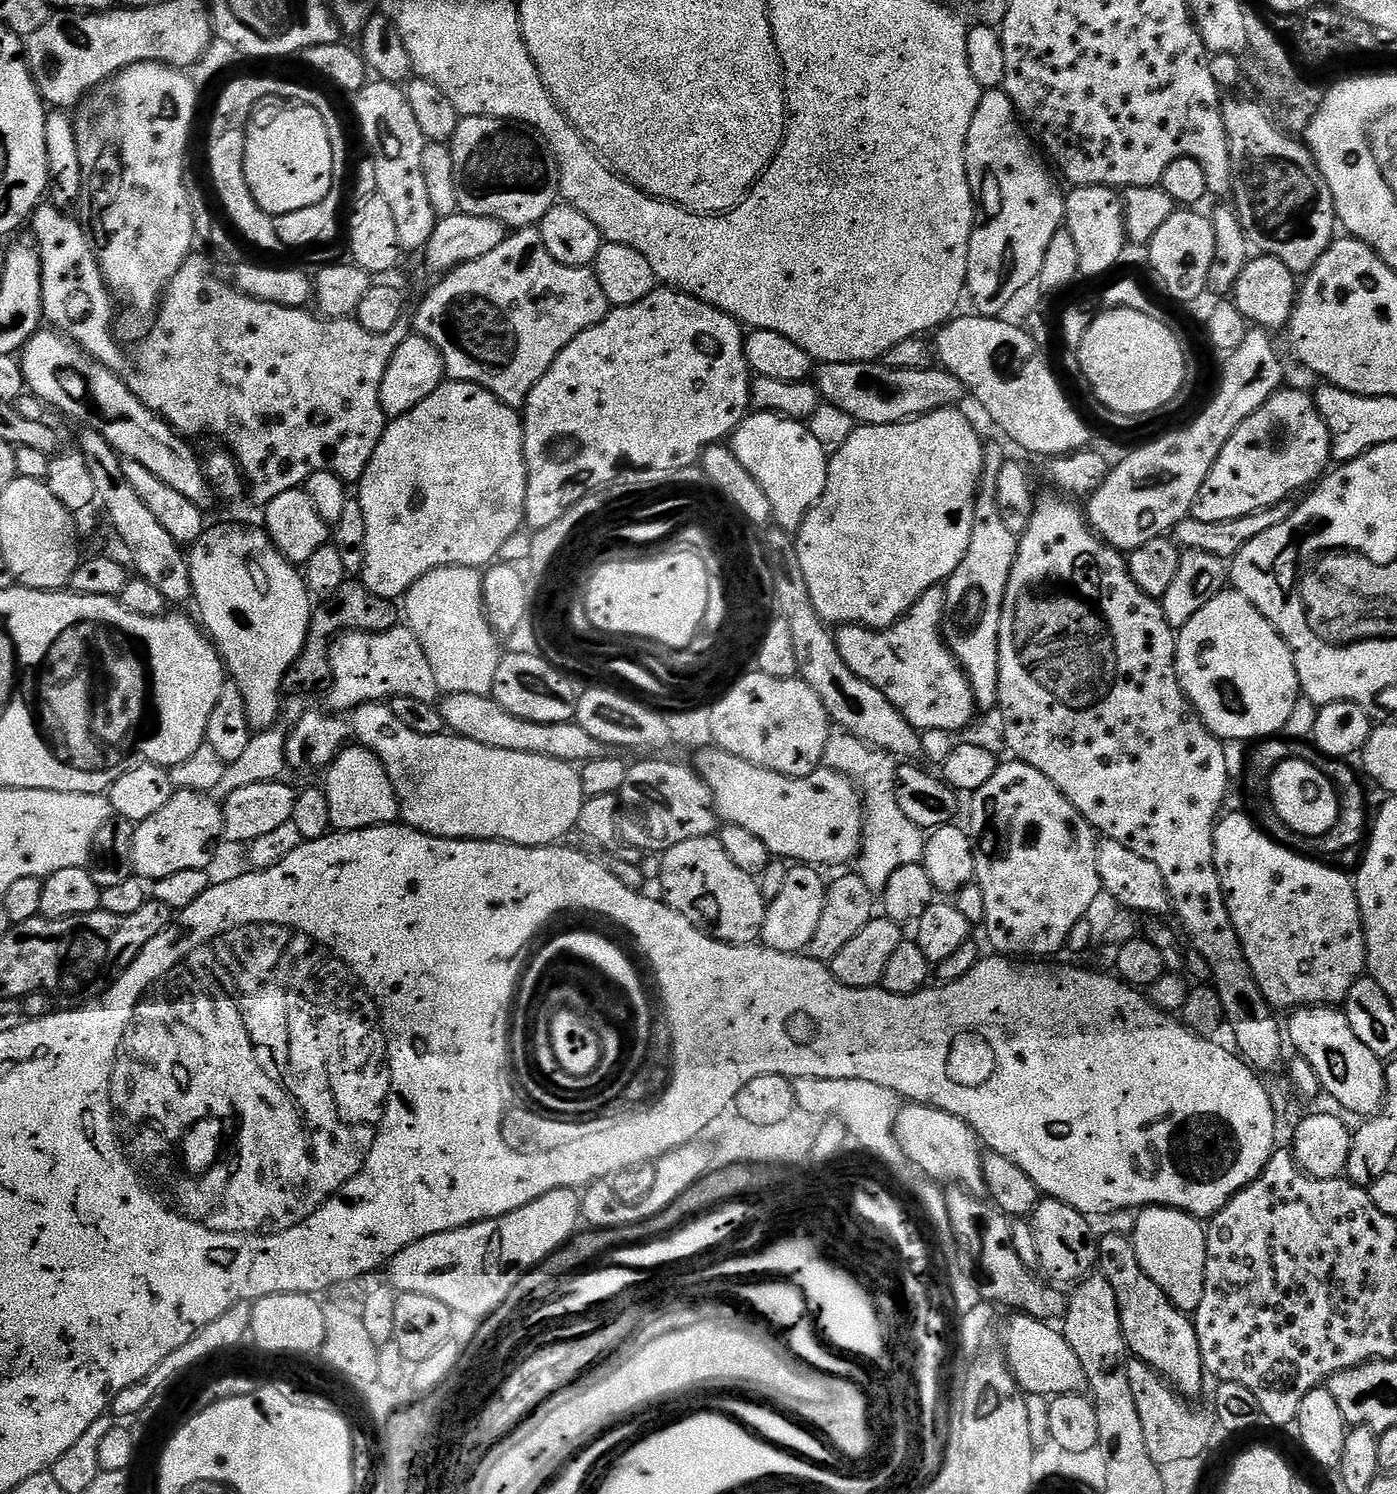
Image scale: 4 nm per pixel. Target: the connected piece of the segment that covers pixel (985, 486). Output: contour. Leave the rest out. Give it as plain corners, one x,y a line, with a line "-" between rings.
989,447
984,453
984,474
980,477
980,490
974,506
974,530
966,558
946,582
946,606
942,631
952,656
964,671
976,699
977,709
995,709
998,698
998,634
1006,586
1010,570
1016,561
1018,538
1006,527
996,497
998,474
1002,470
1006,453

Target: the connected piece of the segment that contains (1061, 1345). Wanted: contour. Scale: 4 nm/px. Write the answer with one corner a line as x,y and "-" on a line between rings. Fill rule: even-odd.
1012,1314
1008,1325
1004,1328
1003,1355
1008,1362
1008,1369
1020,1383
1028,1396
1045,1398
1058,1396
1066,1392
1079,1393
1086,1381
1082,1362
1078,1362
1078,1354
1070,1350
1070,1342
1066,1342
1063,1331
1051,1323
1036,1320
1032,1316

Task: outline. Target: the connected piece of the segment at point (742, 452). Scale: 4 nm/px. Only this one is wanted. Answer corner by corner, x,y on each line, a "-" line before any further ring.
753,411
733,430
730,447
734,458
746,466
750,478
762,486
762,494
766,494
766,499
770,501
775,527
789,534
799,532
804,515
816,507
828,481
830,456
811,434
809,425
776,412

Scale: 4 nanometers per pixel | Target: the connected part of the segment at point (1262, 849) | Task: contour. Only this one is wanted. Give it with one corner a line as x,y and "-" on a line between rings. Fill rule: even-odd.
1230,812
1217,823
1214,834
1212,844
1216,847
1216,869
1220,875
1222,890
1226,893
1228,913
1232,924
1236,927
1236,933
1242,942
1246,958
1250,962
1250,970
1254,974
1262,994
1276,1010
1281,1010
1280,1008
1295,1010
1305,1006
1343,1005
1348,999
1348,991
1354,986
1354,982
1365,975
1368,958
1368,946
1364,943
1364,923
1360,920
1360,907
1358,906
1353,877
1347,871
1341,870
1331,863
1328,863
1329,865
1319,864
1318,861
1311,860
1308,856
1299,856
1302,855
1299,851
1283,846
1279,841
1273,840
1264,830
1261,830
1255,819
1252,818
1252,821
1250,817
1243,816
1240,812

